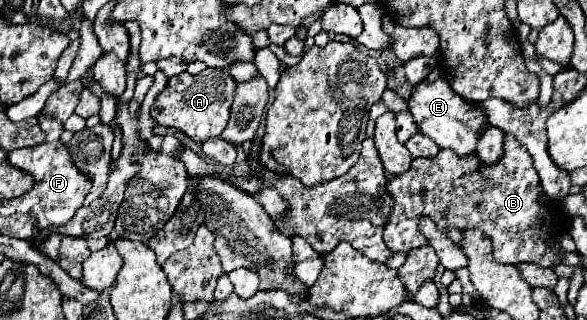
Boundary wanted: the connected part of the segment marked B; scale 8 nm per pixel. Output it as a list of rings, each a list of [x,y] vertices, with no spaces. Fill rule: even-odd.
[[[505,135],[505,155],[497,165],[485,165],[483,161],[477,159],[477,155],[459,157],[449,149],[441,149],[435,159],[425,159],[425,157],[413,159],[405,175],[397,175],[391,181],[387,181],[387,191],[393,195],[395,205],[385,225],[383,239],[393,253],[427,245],[425,237],[417,229],[417,215],[429,215],[439,229],[447,229],[447,227],[459,229],[459,231],[473,229],[473,227],[481,229],[493,243],[493,259],[497,263],[515,265],[515,263],[527,261],[527,263],[537,263],[541,267],[551,267],[553,263],[559,263],[559,255],[549,251],[541,241],[549,239],[551,243],[555,243],[555,247],[559,247],[555,237],[557,233],[563,231],[563,217],[557,211],[547,211],[537,201],[541,187],[539,187],[539,175],[533,167],[533,159],[529,151],[521,147],[511,135]]]

